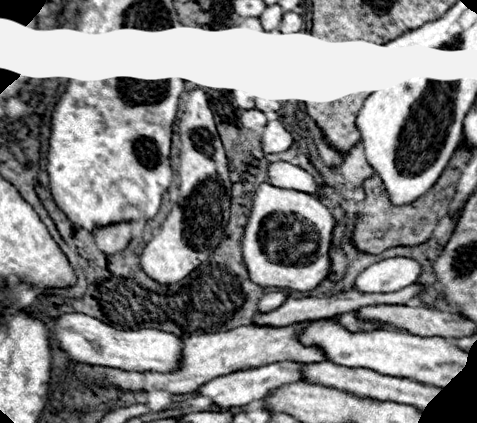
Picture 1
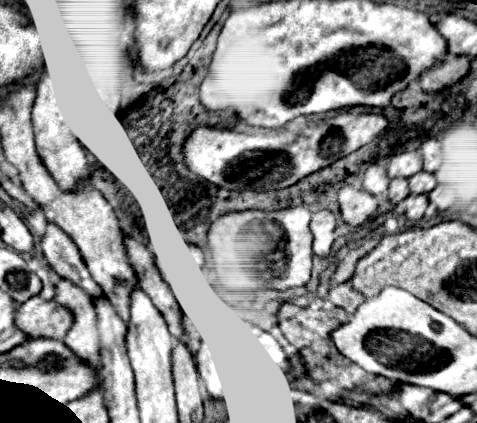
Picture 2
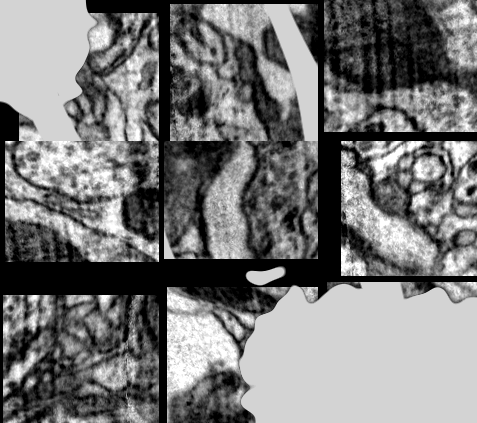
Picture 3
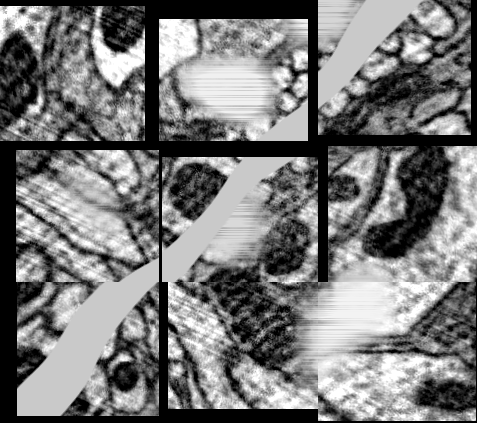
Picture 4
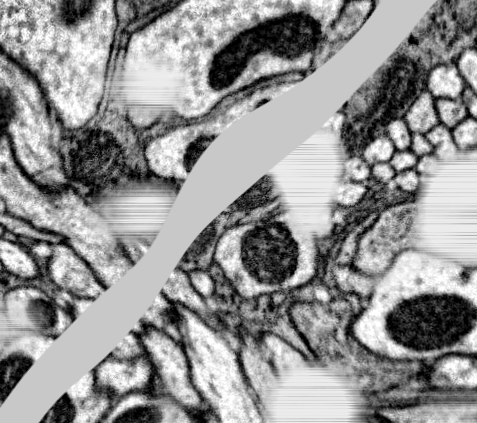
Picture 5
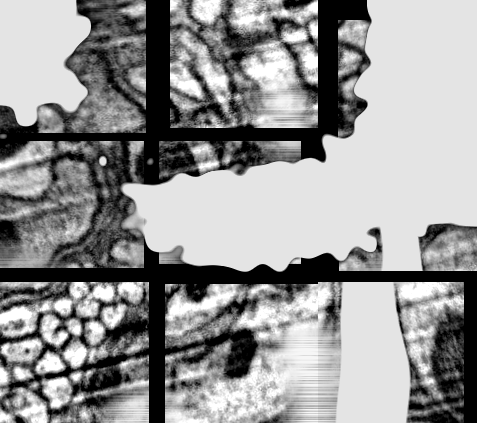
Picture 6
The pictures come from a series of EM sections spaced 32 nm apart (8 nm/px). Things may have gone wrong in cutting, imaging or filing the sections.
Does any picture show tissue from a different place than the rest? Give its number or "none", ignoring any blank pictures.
3

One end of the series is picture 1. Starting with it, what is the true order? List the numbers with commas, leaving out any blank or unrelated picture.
1, 2, 4, 5, 6

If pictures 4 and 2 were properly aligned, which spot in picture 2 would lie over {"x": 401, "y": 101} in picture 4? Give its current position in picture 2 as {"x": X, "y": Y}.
{"x": 433, "y": 104}

